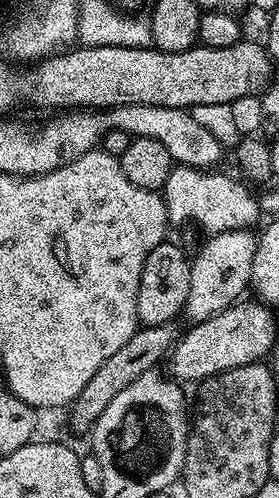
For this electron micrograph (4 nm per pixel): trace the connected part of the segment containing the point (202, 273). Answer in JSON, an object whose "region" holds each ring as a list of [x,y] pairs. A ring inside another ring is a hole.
{"region":[[[253,230],[221,231],[209,236],[207,243],[199,249],[190,259],[190,280],[188,281],[188,301],[186,302],[185,318],[190,318],[191,324],[203,323],[205,319],[211,319],[216,313],[233,307],[243,298],[242,295],[250,287],[252,277],[252,261],[258,248],[258,235]]]}

